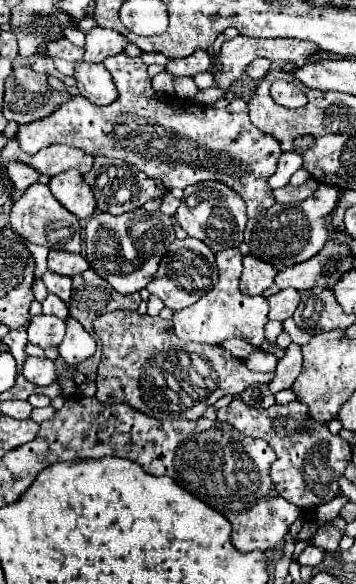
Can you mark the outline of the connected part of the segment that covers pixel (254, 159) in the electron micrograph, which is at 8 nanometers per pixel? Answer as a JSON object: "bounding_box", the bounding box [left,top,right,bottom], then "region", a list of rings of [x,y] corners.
{"bounding_box":[16,53,282,217],"region":[[[118,53],[107,57],[103,64],[118,87],[118,101],[110,107],[94,107],[82,95],[72,97],[54,115],[18,127],[16,139],[22,151],[36,153],[48,145],[64,143],[94,157],[106,155],[132,163],[170,189],[184,189],[202,181],[220,181],[246,201],[248,217],[276,203],[268,177],[276,171],[282,149],[276,139],[262,135],[262,131],[250,123],[246,101],[232,99],[224,109],[202,107],[190,99],[154,91],[152,77],[148,77],[140,57]]]}

